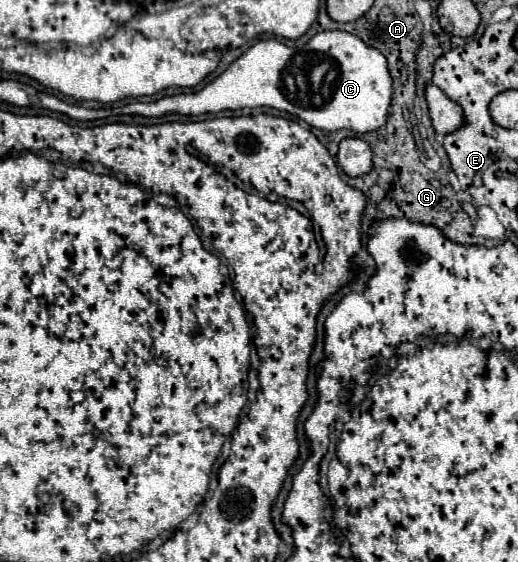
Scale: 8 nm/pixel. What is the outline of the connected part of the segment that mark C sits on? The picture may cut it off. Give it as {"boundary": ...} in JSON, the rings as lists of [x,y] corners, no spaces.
{"boundary":[[[345,31],[317,33],[309,43],[305,43],[299,49],[287,47],[277,39],[263,39],[263,41],[255,43],[253,47],[249,47],[247,53],[243,53],[235,63],[231,63],[231,67],[223,75],[219,75],[215,81],[205,85],[201,91],[163,97],[163,99],[153,101],[153,103],[131,103],[131,105],[125,105],[119,109],[95,111],[95,109],[85,109],[79,105],[65,103],[65,101],[61,101],[53,95],[47,95],[47,93],[39,94],[40,106],[43,109],[63,113],[63,115],[77,119],[77,121],[95,121],[95,119],[103,119],[109,115],[163,117],[169,113],[203,115],[203,113],[219,113],[219,111],[243,109],[243,107],[273,107],[273,109],[279,109],[279,111],[285,111],[291,115],[297,115],[299,119],[303,119],[311,127],[317,127],[323,131],[351,129],[353,133],[367,133],[367,131],[377,131],[379,127],[383,127],[387,123],[387,117],[389,117],[391,97],[393,97],[393,81],[391,81],[391,73],[389,73],[385,55],[379,49],[363,43],[357,35],[351,35]]]}

